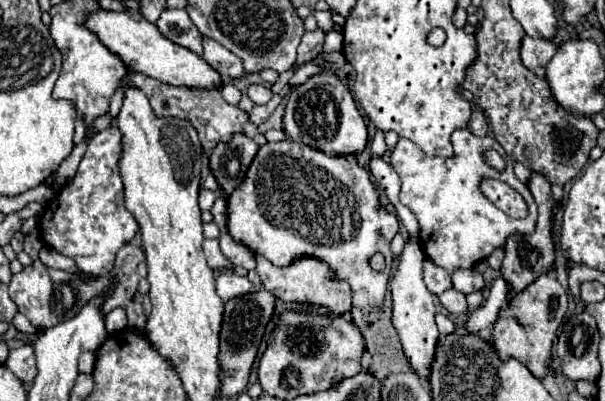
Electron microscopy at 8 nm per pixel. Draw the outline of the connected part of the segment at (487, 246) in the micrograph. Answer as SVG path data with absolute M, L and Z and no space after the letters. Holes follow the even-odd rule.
M458 128L452 134L452 144L456 154L454 158L430 158L414 142L400 138L390 154L390 164L402 180L400 202L414 212L420 224L420 242L424 254L432 264L444 268L450 274L456 272L456 268L472 268L474 264L486 260L496 248L504 248L510 234L532 234L538 216L538 206L528 186L522 184L512 170L512 158L492 136L478 138L468 128ZM490 148L498 150L506 160L504 172L498 172L486 164L484 152ZM482 178L496 178L518 190L526 204L530 204L528 216L524 220L514 220L498 210L484 194L480 194L478 184Z

